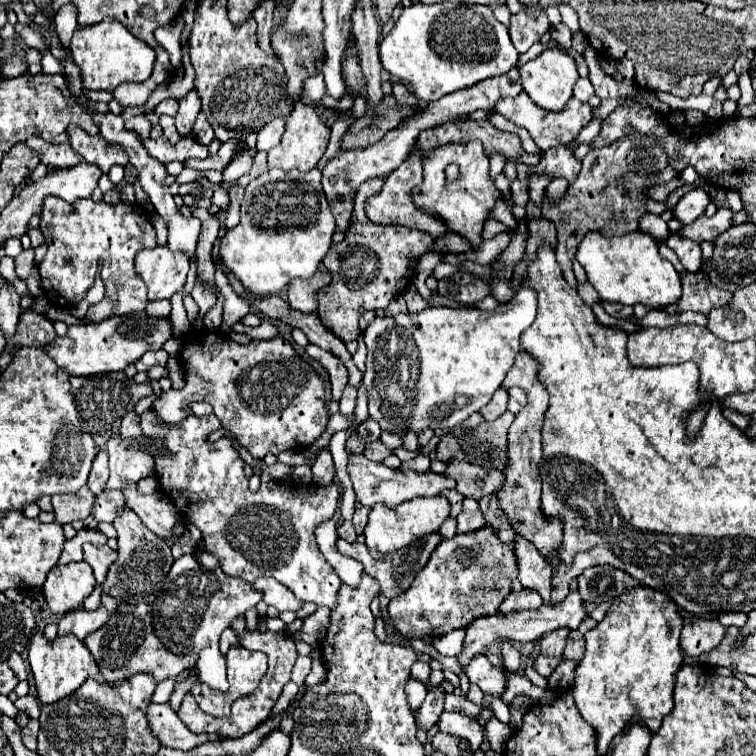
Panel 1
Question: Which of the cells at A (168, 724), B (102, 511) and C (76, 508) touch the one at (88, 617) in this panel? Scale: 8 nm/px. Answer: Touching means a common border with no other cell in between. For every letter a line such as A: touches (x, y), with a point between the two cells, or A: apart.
A: apart
B: apart
C: apart

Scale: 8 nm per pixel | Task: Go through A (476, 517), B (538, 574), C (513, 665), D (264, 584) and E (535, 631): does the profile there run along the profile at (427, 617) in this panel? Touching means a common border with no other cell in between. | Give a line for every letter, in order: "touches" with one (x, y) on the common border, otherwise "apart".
A: touches (471, 531)
B: touches (515, 559)
C: apart
D: apart
E: touches (478, 617)

